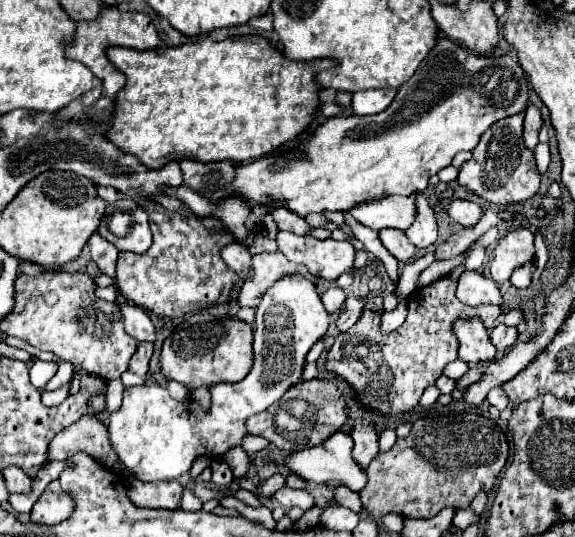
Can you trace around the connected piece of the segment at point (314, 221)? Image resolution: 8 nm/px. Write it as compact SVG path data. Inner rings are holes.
M313 213L313 215L311 215L311 217L307 217L305 221L307 221L311 227L325 227L325 229L329 229L329 231L339 229L339 225L335 225L333 221L325 219L325 215L319 215L319 213Z

